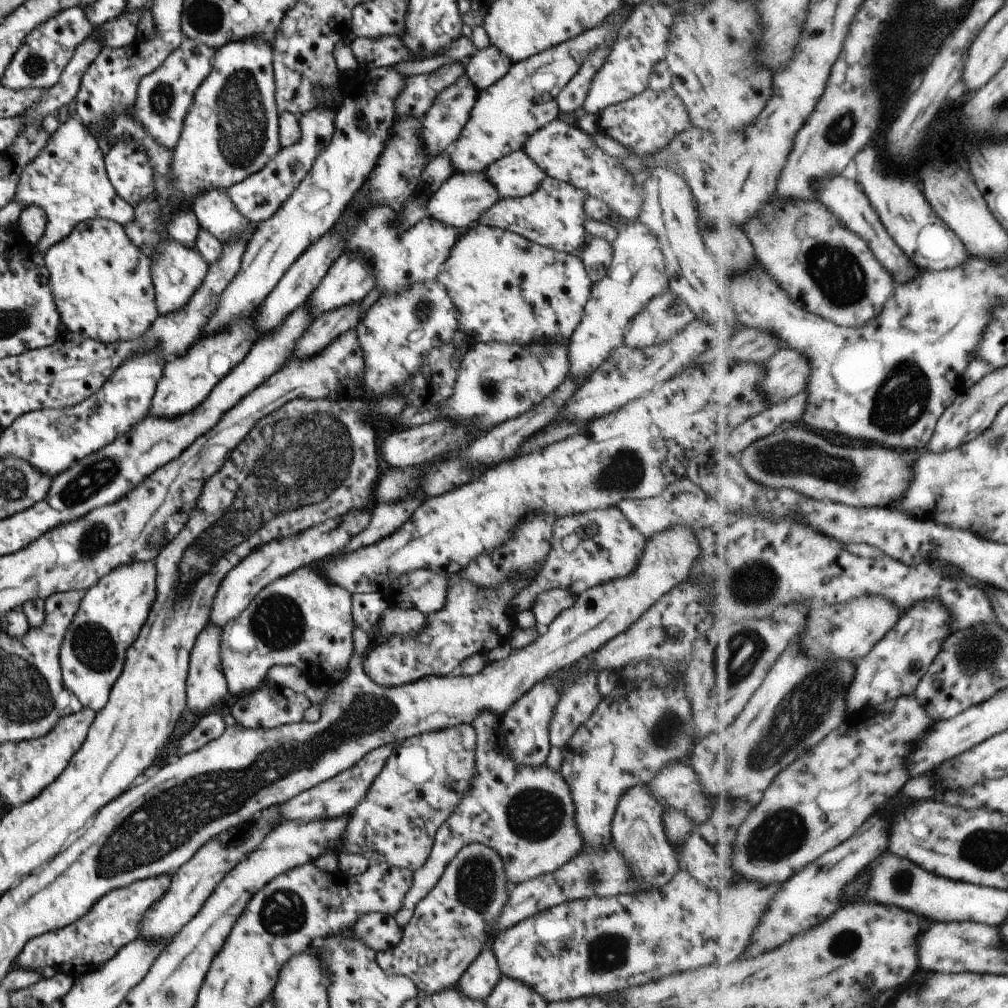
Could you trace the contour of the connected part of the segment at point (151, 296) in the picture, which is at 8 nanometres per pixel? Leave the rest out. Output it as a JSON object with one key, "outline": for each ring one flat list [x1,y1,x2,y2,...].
{"outline":[[96,218,94,220,85,220,81,222,64,240,59,241,58,244,54,244,52,248,45,251,44,255,40,255,41,263,49,270,49,285,50,290,52,290,52,296,54,296,54,302,57,306,58,312,60,313,62,323,72,332,80,332,80,334,88,337,94,338,94,340,100,340,104,344,114,344,115,342,128,342,128,340,136,340,140,338,154,322,155,318,158,318,159,312,155,308,155,292,154,285,151,277,151,266,152,258,146,256,144,252,139,252,135,244,126,233,124,232,124,227,112,220,106,220,102,218]]}

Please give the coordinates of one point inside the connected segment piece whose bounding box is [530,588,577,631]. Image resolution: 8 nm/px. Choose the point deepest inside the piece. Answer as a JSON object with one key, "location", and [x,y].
{"location":[548,605]}

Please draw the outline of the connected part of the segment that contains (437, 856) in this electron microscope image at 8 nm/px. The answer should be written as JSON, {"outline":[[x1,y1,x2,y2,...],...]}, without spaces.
{"outline":[[484,711,471,725,476,732,474,780,458,808,436,832,426,864,413,872,412,886,403,901,409,910,414,910,434,888,446,865,466,844,482,843,498,852,504,860,506,878,511,887,557,871,582,850,572,792,561,772,554,772,546,763,542,766,518,764,506,744,502,715]]}

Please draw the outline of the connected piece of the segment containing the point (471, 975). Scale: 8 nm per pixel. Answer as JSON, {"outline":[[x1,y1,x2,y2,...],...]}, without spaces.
{"outline":[[486,947,466,969,457,988,472,1000,485,1000,503,976,492,947]]}

